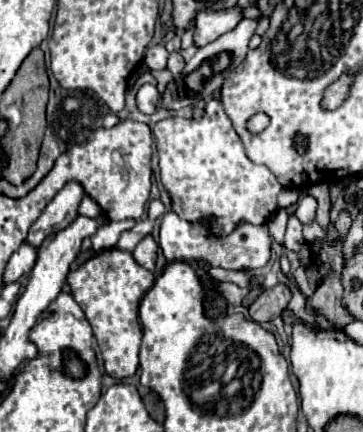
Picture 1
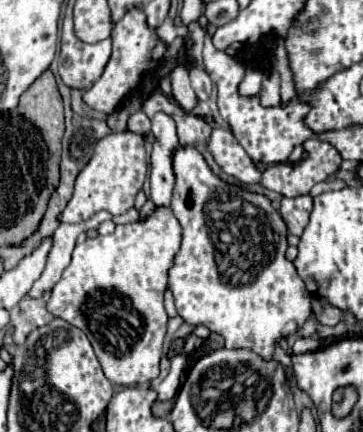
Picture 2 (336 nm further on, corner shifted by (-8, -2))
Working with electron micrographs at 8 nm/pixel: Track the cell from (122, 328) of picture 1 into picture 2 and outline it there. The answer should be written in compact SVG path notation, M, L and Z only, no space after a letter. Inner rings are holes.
M156 207L146 219L116 225L114 233L88 237L76 245L72 263L66 267L62 279L54 285L46 309L70 325L82 329L94 347L104 375L116 385L148 383L158 377L162 341L166 335L168 315L164 311L164 293L168 289L168 269L180 249L182 229L170 207Z

